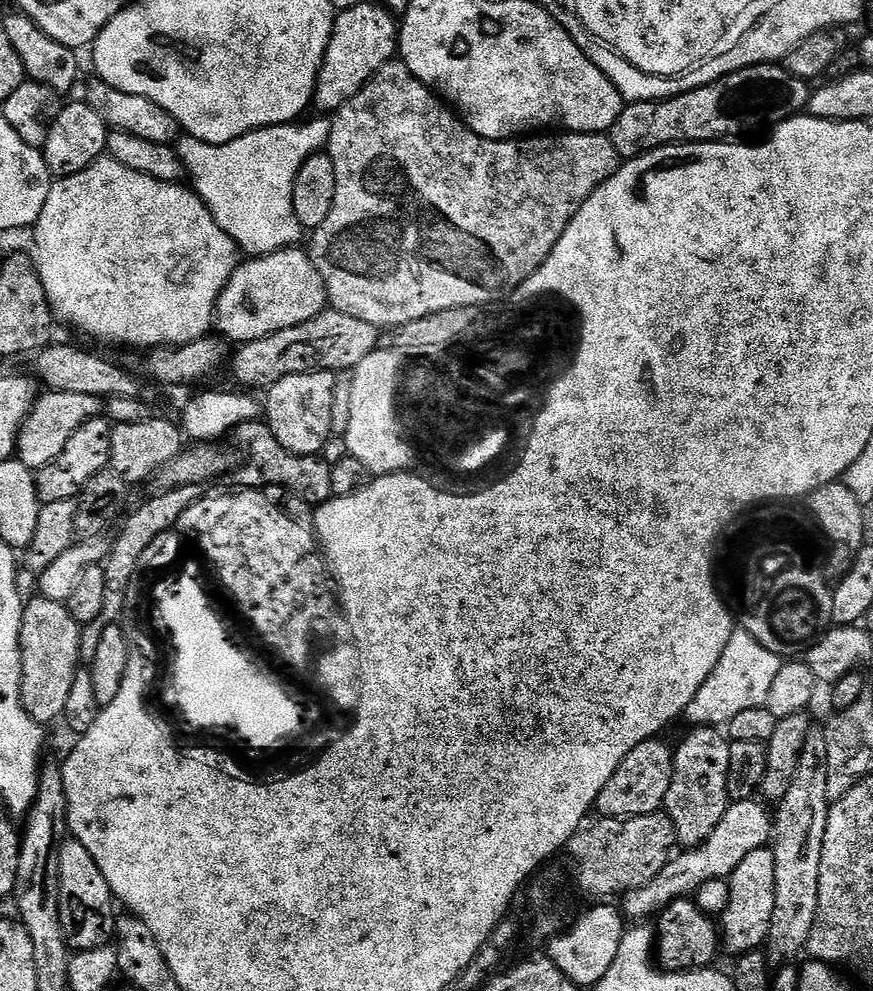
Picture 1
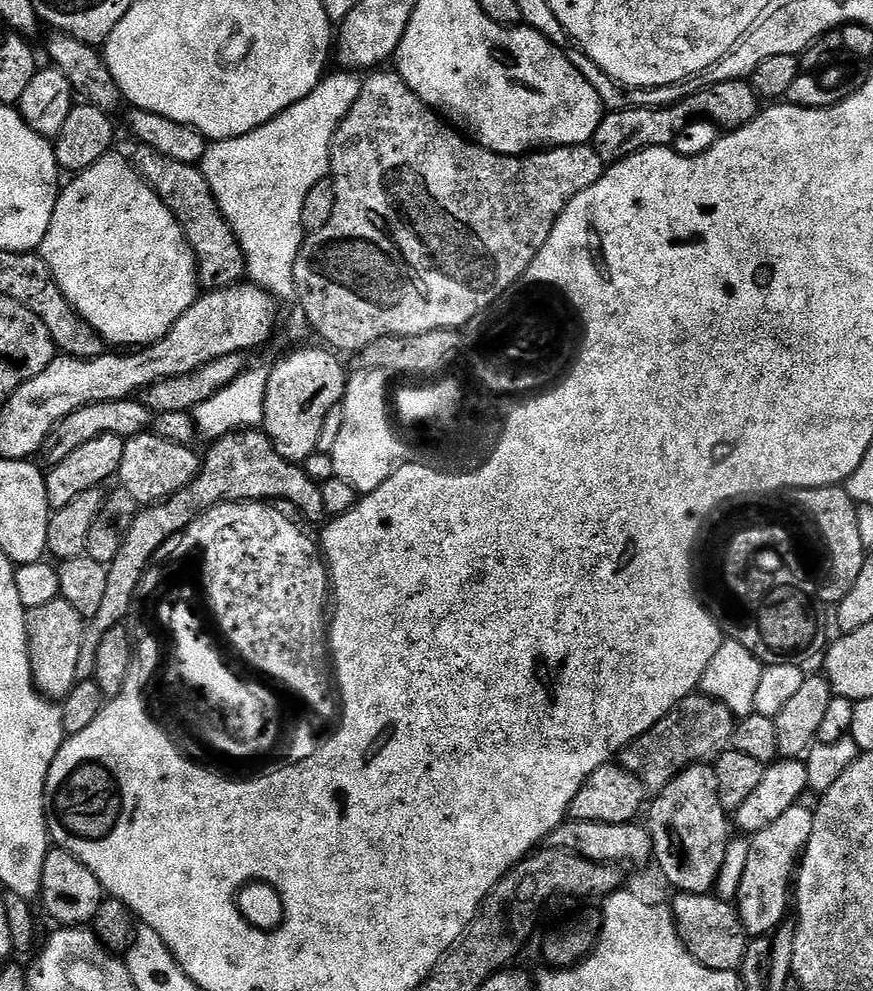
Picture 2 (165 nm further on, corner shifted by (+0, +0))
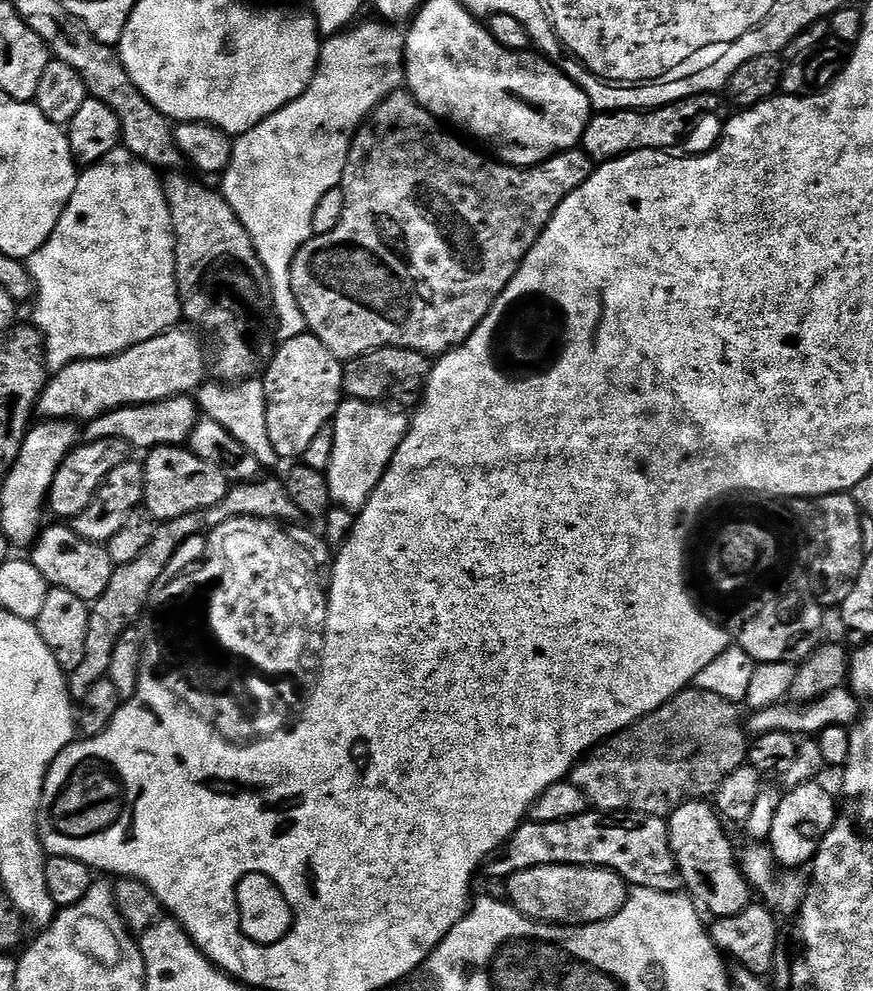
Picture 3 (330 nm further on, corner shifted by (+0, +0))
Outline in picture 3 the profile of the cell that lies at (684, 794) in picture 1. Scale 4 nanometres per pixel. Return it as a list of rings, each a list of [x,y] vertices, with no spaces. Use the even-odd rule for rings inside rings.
[[[691,800],[672,812],[667,821],[671,850],[687,893],[716,918],[738,914],[748,907],[751,885],[740,870],[737,851],[715,807],[709,801]]]

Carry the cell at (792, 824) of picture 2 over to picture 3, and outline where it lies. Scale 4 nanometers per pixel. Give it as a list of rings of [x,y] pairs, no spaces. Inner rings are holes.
[[[817,781],[808,782],[796,789],[785,791],[779,797],[773,830],[767,838],[767,843],[785,869],[800,870],[803,869],[803,864],[804,867],[811,865],[822,838],[826,838],[826,834],[838,819],[835,798],[820,784],[822,783]]]

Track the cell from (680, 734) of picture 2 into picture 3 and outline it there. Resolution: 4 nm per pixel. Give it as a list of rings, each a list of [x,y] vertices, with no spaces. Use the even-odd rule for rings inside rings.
[[[689,686],[582,757],[570,773],[572,784],[587,795],[593,809],[602,812],[637,812],[668,818],[684,803],[707,801],[715,797],[728,775],[748,763],[750,736],[736,708],[733,701],[710,694],[710,690]]]

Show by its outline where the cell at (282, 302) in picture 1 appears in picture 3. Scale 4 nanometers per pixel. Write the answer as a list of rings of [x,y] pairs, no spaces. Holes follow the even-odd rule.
[[[177,326],[106,360],[74,362],[49,379],[40,396],[39,415],[44,420],[87,422],[110,410],[195,393],[210,372],[210,360],[204,357],[199,338],[191,327]]]

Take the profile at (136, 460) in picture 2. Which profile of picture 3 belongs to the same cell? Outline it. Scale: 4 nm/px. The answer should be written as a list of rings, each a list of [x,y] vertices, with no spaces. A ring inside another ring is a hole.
[[[187,447],[154,448],[143,457],[144,465],[144,503],[143,507],[157,520],[182,518],[182,514],[194,514],[194,510],[206,510],[218,506],[226,498],[230,482],[218,466],[205,462]]]

